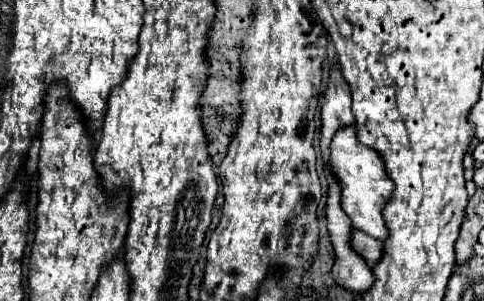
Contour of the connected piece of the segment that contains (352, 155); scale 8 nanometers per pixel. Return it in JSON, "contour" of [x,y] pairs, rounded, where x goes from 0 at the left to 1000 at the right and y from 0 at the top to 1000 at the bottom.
{"contour":[[[709,425],[692,445],[688,472],[684,472],[684,565],[688,578],[700,591],[705,611],[705,684],[713,698],[713,711],[725,724],[729,757],[746,764],[779,797],[800,797],[804,764],[795,751],[791,731],[791,691],[804,671],[804,658],[812,651],[816,611],[804,591],[800,565],[795,565],[795,538],[783,518],[783,505],[775,505],[762,485],[750,485],[738,465],[733,425]]]}

